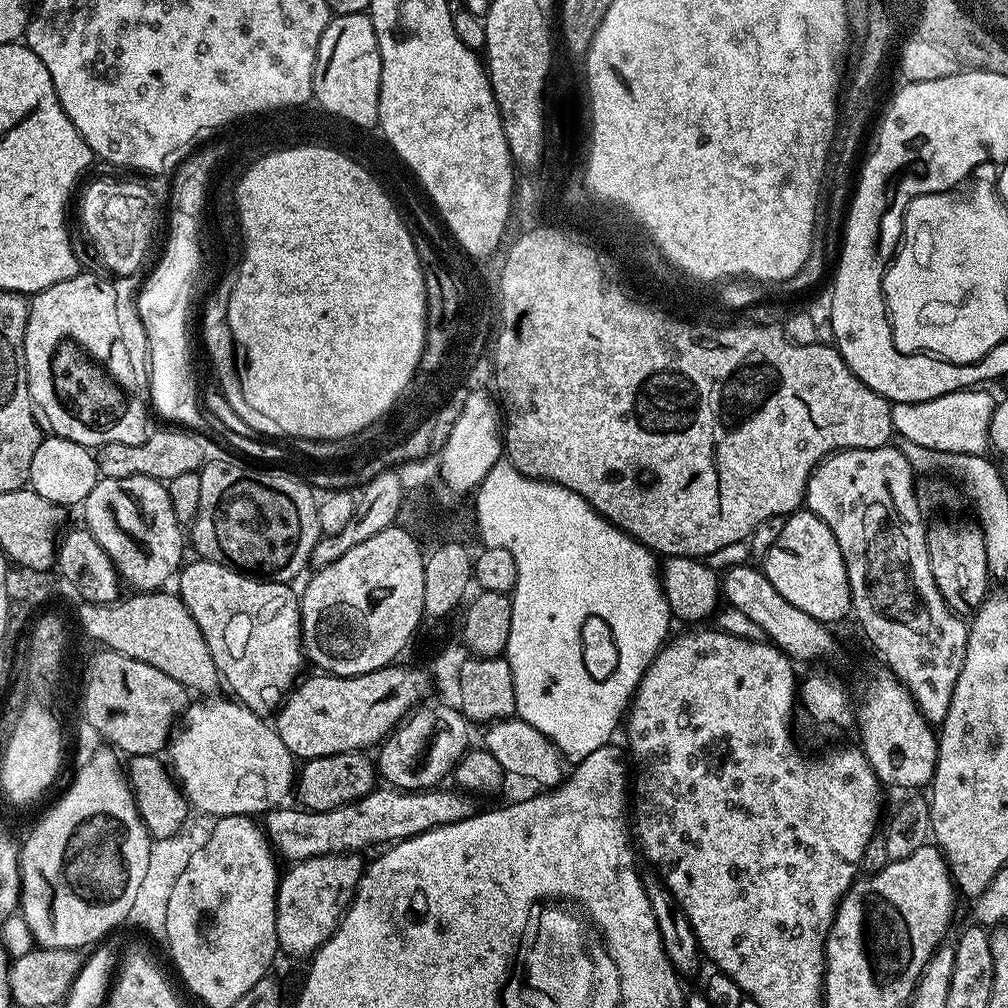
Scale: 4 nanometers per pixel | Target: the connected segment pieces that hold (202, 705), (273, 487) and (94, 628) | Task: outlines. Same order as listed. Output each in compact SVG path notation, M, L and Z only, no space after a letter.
M235 698L227 699L189 703L182 723L170 741L171 771L184 791L185 801L197 812L218 817L255 817L256 812L267 814L272 809L281 807L288 795L293 795L294 785L297 783L297 761L290 750L286 750L286 742L282 742L275 727L265 717L254 714Z
M209 459L200 469L201 494L197 514L190 524L191 547L192 544L196 547L197 557L221 561L238 572L261 580L273 580L279 584L295 581L295 576L304 567L309 567L314 546L322 535L318 526L317 493L305 481L304 485L288 472L263 472L260 469L263 467L236 460Z
M168 591L136 592L112 604L81 603L80 628L107 651L146 662L146 666L170 674L174 682L189 690L221 687L221 674L210 654L210 646L206 646L206 638L202 638L202 630L198 630L198 622L194 622L179 595Z

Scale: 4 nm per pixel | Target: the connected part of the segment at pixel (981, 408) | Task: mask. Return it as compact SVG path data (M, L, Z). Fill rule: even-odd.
M984 388L964 389L926 402L892 404L893 431L930 450L985 455L990 448L989 426L997 399Z

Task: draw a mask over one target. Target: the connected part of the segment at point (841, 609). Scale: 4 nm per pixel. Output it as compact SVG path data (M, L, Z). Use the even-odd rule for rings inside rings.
M797 510L787 517L778 540L762 557L762 571L790 606L798 606L798 610L826 626L832 626L835 620L851 613L852 595L842 550L838 550L838 542L830 526L826 526L826 522L813 512Z

